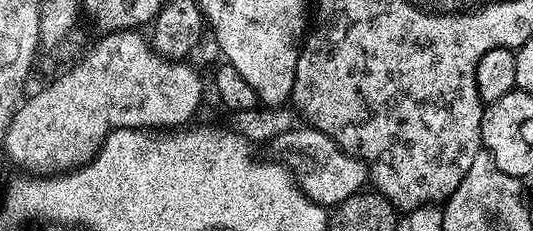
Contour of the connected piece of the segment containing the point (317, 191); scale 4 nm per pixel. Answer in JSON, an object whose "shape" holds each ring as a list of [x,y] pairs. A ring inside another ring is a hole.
{"shape":[[[294,127],[288,133],[274,138],[276,145],[300,153],[300,179],[298,188],[315,205],[331,207],[361,192],[367,180],[367,166],[354,155],[339,149],[322,131],[311,127]]]}

